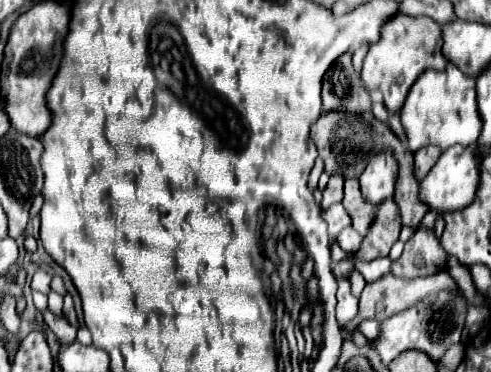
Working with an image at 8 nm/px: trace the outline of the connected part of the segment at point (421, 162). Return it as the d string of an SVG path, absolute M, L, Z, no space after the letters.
M431 146L431 148L421 148L419 152L415 152L415 176L417 180L423 180L423 176L427 176L427 172L433 168L433 164L439 160L441 150Z

